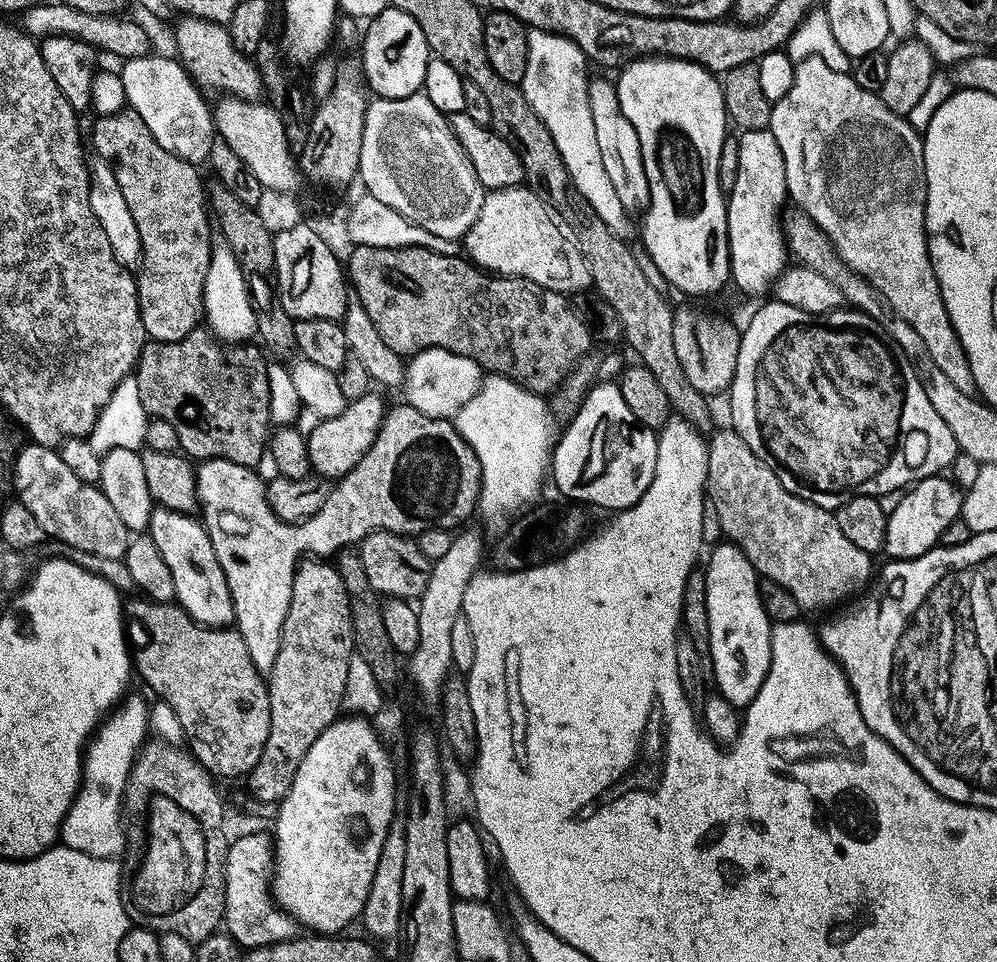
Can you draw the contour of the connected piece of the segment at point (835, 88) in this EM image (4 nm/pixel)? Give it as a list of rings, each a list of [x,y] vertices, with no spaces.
[[[811,56],[799,61],[793,67],[790,79],[792,79],[792,85],[785,90],[784,97],[773,103],[770,130],[778,142],[778,150],[782,150],[782,162],[786,166],[786,186],[791,203],[796,203],[824,231],[825,238],[832,243],[833,250],[840,255],[841,262],[845,264],[841,265],[849,273],[859,277],[863,283],[865,280],[896,311],[897,318],[905,320],[913,328],[915,338],[922,338],[926,342],[934,362],[938,364],[942,373],[950,378],[951,383],[966,393],[975,393],[976,383],[974,382],[974,374],[970,374],[970,362],[966,358],[966,350],[962,350],[962,342],[950,322],[946,302],[942,302],[942,290],[938,286],[938,278],[934,274],[934,266],[930,262],[930,254],[928,253],[928,235],[924,225],[926,218],[926,174],[924,173],[924,142],[921,133],[918,128],[916,132],[915,126],[910,122],[911,119],[894,114],[894,110],[886,107],[877,93],[858,86],[858,82],[855,81],[852,74],[830,70],[830,66],[826,66],[826,62],[822,62],[822,58]]]

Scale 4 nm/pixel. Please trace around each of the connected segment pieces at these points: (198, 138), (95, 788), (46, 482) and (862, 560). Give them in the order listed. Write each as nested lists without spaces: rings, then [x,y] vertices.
[[[153,55],[125,59],[119,69],[127,107],[134,109],[150,126],[150,134],[170,154],[200,166],[208,159],[214,135],[214,112],[200,95],[191,76],[179,59],[160,58]]]
[[[128,694],[121,699],[118,707],[97,727],[94,735],[89,739],[85,750],[84,750],[84,766],[82,769],[82,779],[80,782],[80,788],[76,791],[76,797],[72,800],[72,805],[70,806],[70,810],[66,814],[66,818],[62,822],[62,826],[60,827],[60,838],[59,843],[63,845],[63,847],[69,848],[70,850],[78,850],[82,854],[90,854],[91,856],[101,856],[102,858],[106,858],[107,860],[111,860],[113,858],[119,857],[121,853],[125,851],[126,848],[126,824],[124,828],[124,824],[120,821],[120,807],[124,804],[124,791],[128,788],[128,775],[131,772],[134,772],[134,765],[136,762],[136,757],[138,755],[138,749],[145,743],[146,735],[144,736],[144,731],[147,733],[150,728],[150,708],[146,703],[144,705],[144,700],[140,696],[132,696],[133,694]]]
[[[25,443],[15,453],[11,465],[11,487],[20,496],[19,503],[24,505],[34,518],[38,518],[38,526],[42,526],[45,537],[59,540],[69,549],[88,551],[101,555],[102,558],[123,560],[132,533],[118,518],[114,506],[110,506],[110,498],[100,491],[95,484],[87,484],[62,462],[56,448],[47,448],[41,444]]]
[[[735,430],[727,431],[715,431],[706,444],[708,450],[706,496],[713,500],[715,509],[718,510],[723,535],[737,548],[742,549],[763,579],[778,582],[778,586],[786,586],[786,590],[790,590],[790,594],[798,598],[801,609],[828,608],[839,600],[847,601],[855,597],[873,579],[873,557],[860,550],[858,546],[854,546],[854,543],[842,534],[835,515],[829,509],[820,508],[817,504],[811,504],[790,494],[790,490],[786,490],[786,486],[778,482],[778,474],[774,474],[770,466],[763,464],[754,455],[750,446],[746,446],[744,439]]]

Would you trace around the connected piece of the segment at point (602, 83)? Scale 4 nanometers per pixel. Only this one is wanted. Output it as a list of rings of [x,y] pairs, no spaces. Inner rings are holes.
[[[589,79],[588,101],[590,118],[594,118],[594,135],[598,137],[598,151],[602,154],[602,166],[606,166],[614,194],[618,194],[618,202],[622,202],[625,212],[643,213],[648,206],[648,179],[642,162],[642,146],[638,142],[638,130],[634,130],[634,126],[630,126],[630,118],[622,114],[615,83],[611,79]]]

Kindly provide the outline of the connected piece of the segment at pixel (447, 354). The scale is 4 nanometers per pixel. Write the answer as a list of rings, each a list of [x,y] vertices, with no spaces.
[[[428,348],[407,361],[402,392],[408,395],[405,396],[407,403],[422,414],[452,418],[462,410],[462,406],[466,406],[466,402],[470,402],[470,398],[474,398],[481,379],[480,364],[468,356],[454,354],[445,348]]]

